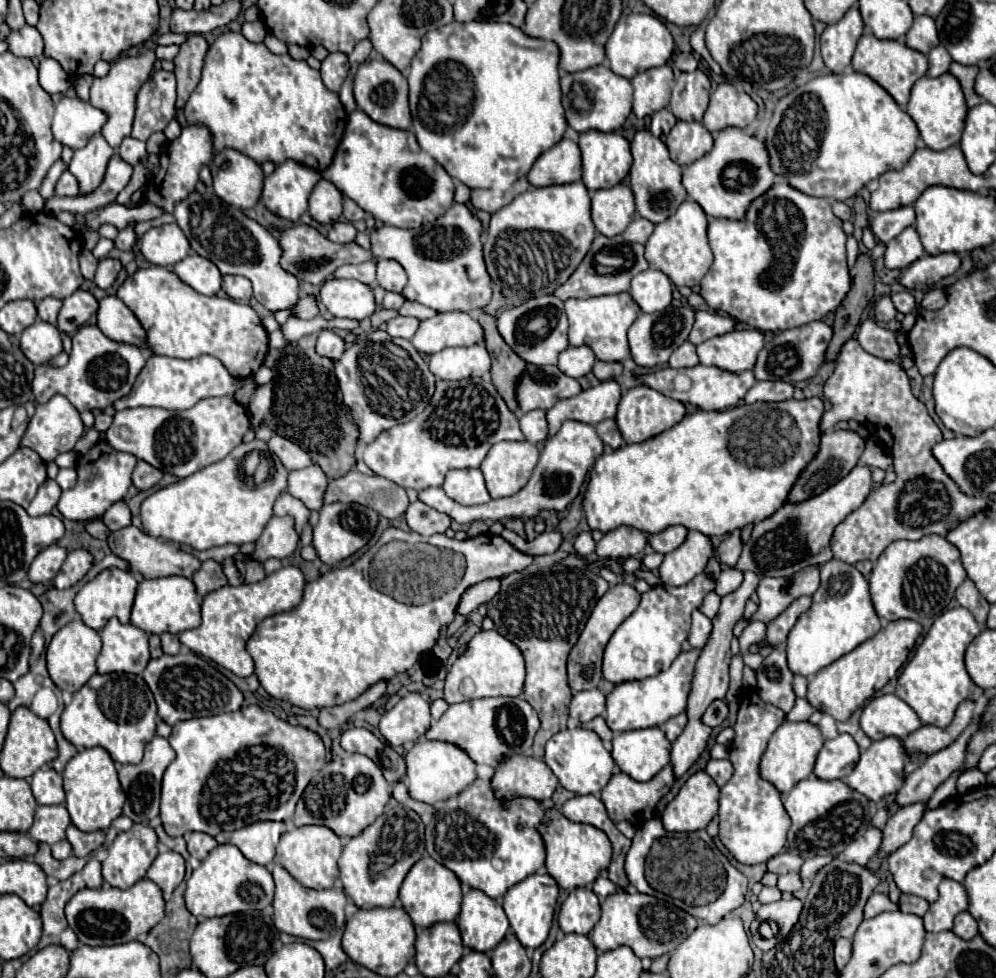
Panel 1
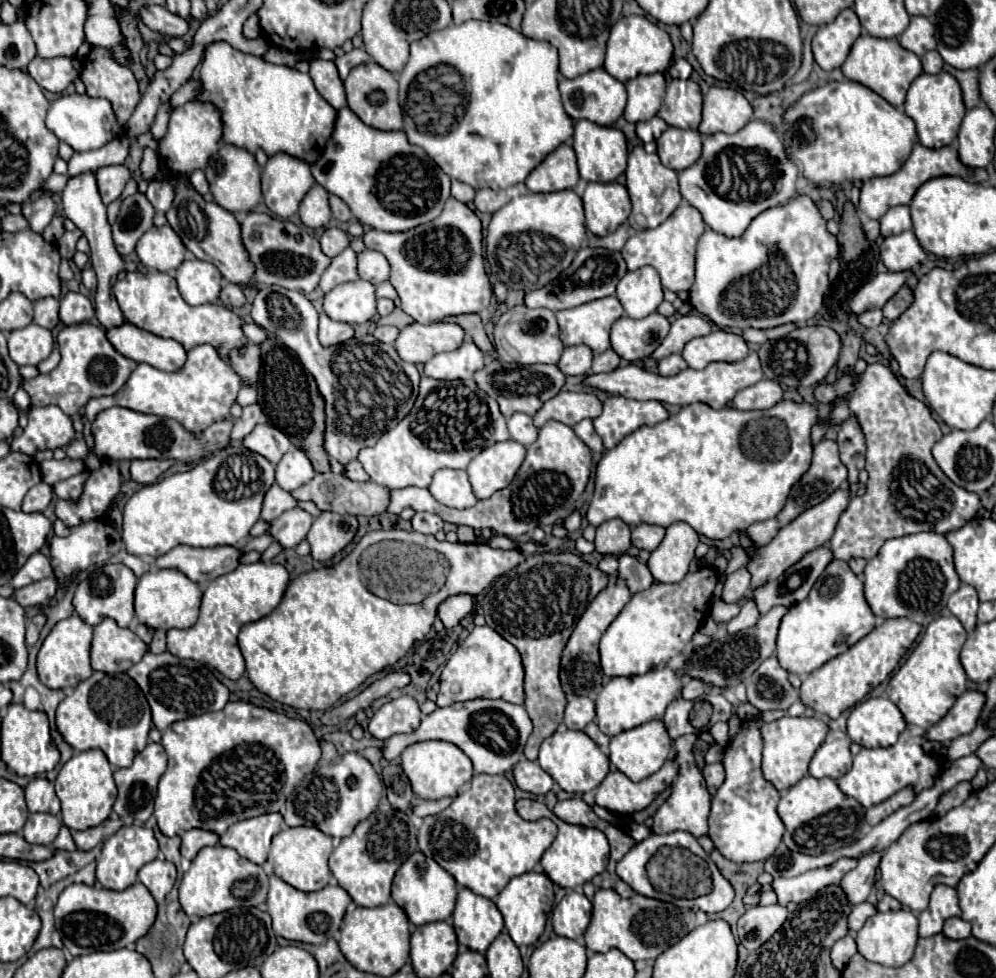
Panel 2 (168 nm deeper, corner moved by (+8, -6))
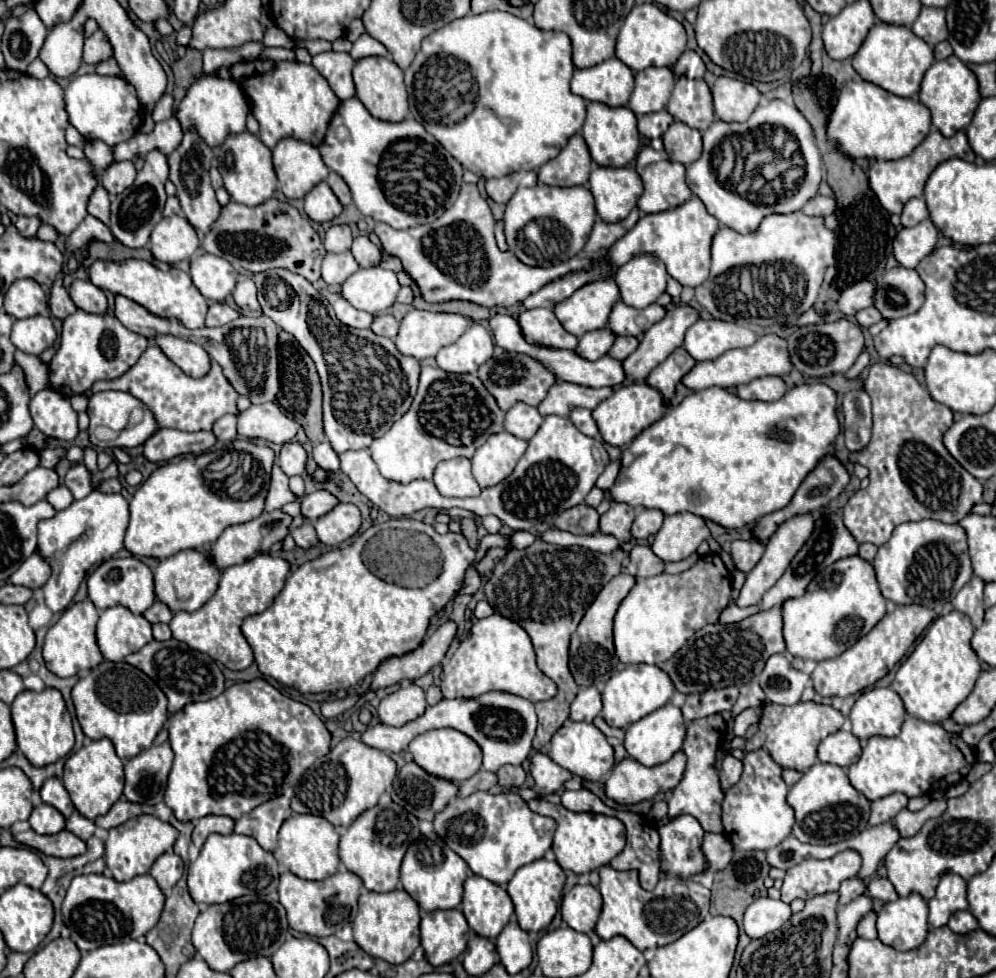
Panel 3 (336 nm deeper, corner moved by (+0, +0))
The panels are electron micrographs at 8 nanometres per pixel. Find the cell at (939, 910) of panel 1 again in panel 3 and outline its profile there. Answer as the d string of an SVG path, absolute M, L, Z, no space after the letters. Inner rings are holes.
M945 873L937 885L935 897L929 901L929 923L933 927L947 925L951 913L967 909L967 893L965 879L957 873Z

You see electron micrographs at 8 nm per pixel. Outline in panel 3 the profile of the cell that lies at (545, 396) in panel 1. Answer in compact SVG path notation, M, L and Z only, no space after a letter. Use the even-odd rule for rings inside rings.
M503 353L499 357L491 357L489 361L485 361L481 365L479 379L483 381L487 391L497 399L497 405L499 405L501 411L507 411L517 401L523 401L527 405L537 407L545 399L545 393L549 391L549 387L555 383L553 373L549 373L533 357L521 355L521 353Z

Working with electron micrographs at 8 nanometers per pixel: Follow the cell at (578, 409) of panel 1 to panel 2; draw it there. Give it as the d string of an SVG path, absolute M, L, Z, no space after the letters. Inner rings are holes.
M561 391L535 413L533 421L541 429L547 421L561 421L569 427L577 425L583 419L597 419L603 411L603 403L593 393L571 393Z

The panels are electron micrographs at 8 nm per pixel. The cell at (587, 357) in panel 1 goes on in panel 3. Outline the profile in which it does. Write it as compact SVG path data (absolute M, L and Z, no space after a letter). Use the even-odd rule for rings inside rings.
M603 327L603 329L595 329L595 331L589 331L585 333L581 339L579 339L579 345L575 349L577 355L593 361L597 357L603 357L609 353L609 347L613 345L615 341L615 333L609 329L609 327Z

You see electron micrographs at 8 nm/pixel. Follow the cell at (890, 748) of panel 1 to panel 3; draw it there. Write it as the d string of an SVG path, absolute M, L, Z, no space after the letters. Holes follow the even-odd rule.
M905 717L901 733L895 737L871 737L869 743L863 747L863 753L857 763L849 767L849 781L851 785L863 793L869 801L887 797L891 793L905 793L907 797L917 797L917 795L929 795L931 791L943 791L945 787L951 787L959 783L975 765L977 757L973 747L969 747L957 733L947 733L941 725L921 721L917 717Z

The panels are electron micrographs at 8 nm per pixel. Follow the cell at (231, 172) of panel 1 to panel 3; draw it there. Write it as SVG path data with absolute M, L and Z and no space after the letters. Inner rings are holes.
M249 131L229 135L217 149L217 161L219 161L219 173L223 175L225 181L225 189L237 203L255 207L273 197L277 189L277 175L271 163L271 151L257 135Z

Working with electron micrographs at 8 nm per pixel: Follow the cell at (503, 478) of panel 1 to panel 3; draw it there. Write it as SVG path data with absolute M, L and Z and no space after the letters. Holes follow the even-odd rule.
M505 431L489 437L485 445L481 445L471 457L473 477L477 479L479 487L491 487L509 477L525 449L527 441L517 439Z

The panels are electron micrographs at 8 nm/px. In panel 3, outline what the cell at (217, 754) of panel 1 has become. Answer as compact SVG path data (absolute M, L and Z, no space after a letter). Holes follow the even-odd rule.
M265 679L241 681L219 697L193 701L171 715L169 743L175 751L165 803L179 821L205 815L239 819L269 797L283 795L317 757L329 753L331 733L309 705L285 697Z

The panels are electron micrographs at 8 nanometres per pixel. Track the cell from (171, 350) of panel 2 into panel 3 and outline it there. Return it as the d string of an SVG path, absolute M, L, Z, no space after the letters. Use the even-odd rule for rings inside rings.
M157 335L155 343L189 377L199 379L209 373L211 359L209 359L209 353L205 353L205 349L201 349L201 345L191 343L191 341L183 341L173 335Z

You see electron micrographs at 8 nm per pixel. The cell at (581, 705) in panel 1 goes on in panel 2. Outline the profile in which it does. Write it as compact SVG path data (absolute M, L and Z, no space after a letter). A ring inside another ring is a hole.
M589 697L571 699L565 707L565 725L569 729L583 729L587 723L595 719L595 703Z

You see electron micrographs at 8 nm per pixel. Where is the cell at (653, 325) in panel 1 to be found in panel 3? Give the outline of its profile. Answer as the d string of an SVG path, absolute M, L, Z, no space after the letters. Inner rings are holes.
M617 301L611 309L607 327L615 335L641 337L649 329L649 325L661 321L661 317L665 317L665 309L657 303L651 303L645 309L633 309L623 301Z

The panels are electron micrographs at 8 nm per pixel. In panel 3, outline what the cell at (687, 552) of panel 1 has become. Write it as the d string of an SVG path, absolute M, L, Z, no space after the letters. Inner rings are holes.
M693 513L667 515L651 549L663 561L681 561L695 553L701 541L710 543L712 553L720 553L721 546L713 539L705 519Z

